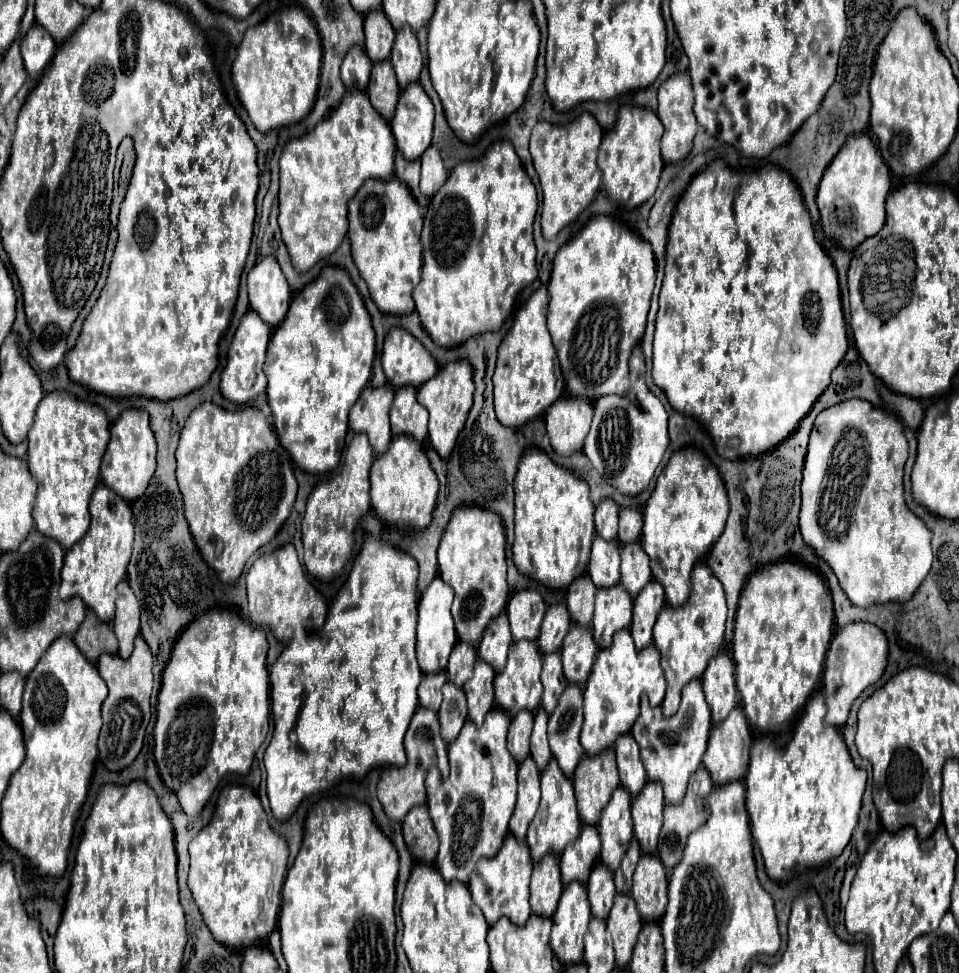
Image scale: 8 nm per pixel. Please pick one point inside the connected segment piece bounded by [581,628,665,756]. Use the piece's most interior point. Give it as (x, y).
(623, 675)

